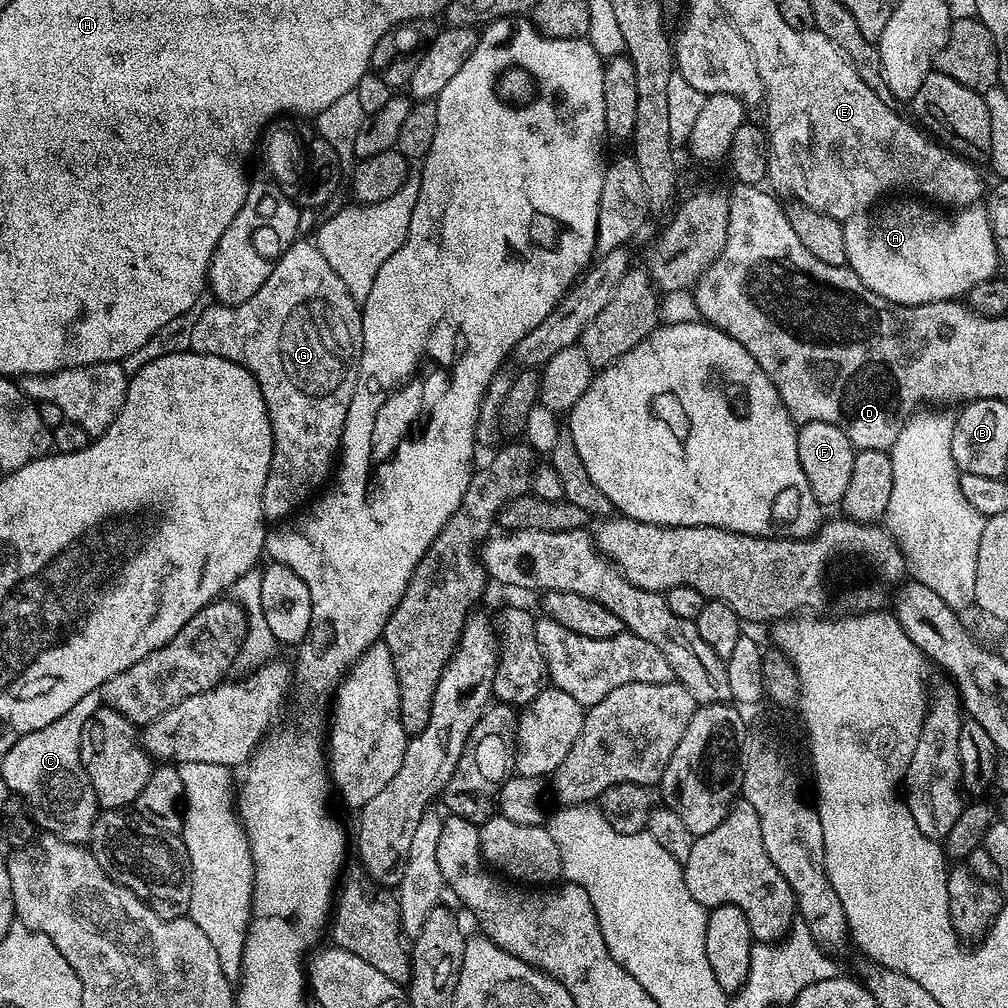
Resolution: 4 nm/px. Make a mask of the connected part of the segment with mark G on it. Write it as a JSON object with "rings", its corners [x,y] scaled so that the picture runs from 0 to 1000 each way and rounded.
{"rings":[[[298,236],[278,253],[268,276],[264,276],[252,296],[231,303],[210,300],[191,319],[190,327],[186,330],[189,348],[224,355],[240,363],[254,376],[260,387],[272,431],[268,470],[264,472],[264,482],[260,488],[263,517],[278,518],[289,513],[297,505],[294,503],[321,475],[324,477],[330,471],[337,436],[343,423],[343,411],[347,407],[357,370],[357,308],[358,303],[347,296],[347,288],[343,288],[343,284],[339,284],[339,276],[335,276],[335,272],[327,268],[327,260],[319,256],[313,241]]]}

